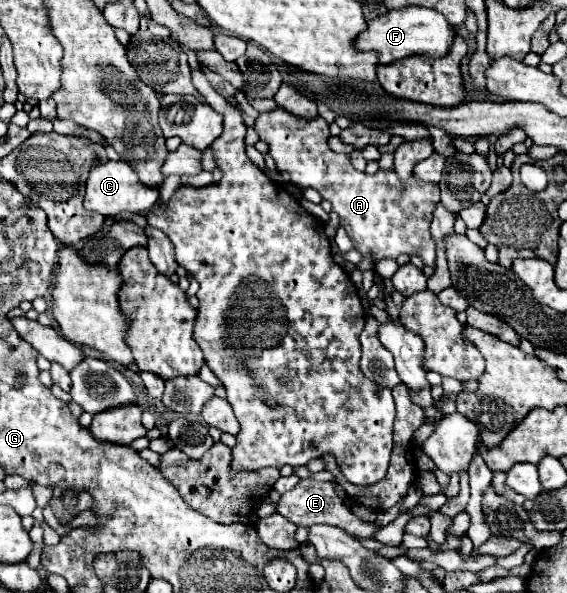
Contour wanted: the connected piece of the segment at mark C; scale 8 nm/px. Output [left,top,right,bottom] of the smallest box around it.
[84,160,158,216]

